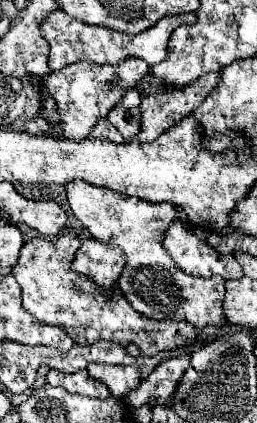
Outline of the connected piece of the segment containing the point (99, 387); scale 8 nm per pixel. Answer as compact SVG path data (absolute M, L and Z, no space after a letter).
M51 369L47 373L47 383L49 385L61 385L67 391L77 393L77 395L89 395L89 397L97 397L97 399L111 397L111 391L107 391L107 385L103 385L97 379L91 379L87 369L81 369L77 373L63 373L63 371Z

